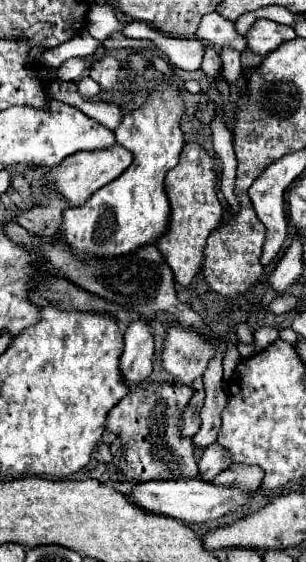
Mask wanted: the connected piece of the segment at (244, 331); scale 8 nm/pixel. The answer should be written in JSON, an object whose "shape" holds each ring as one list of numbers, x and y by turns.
{"shape":[[240,322,234,326,234,334,238,338,238,342,242,344,252,344,252,332,250,332,250,326,246,322]]}

